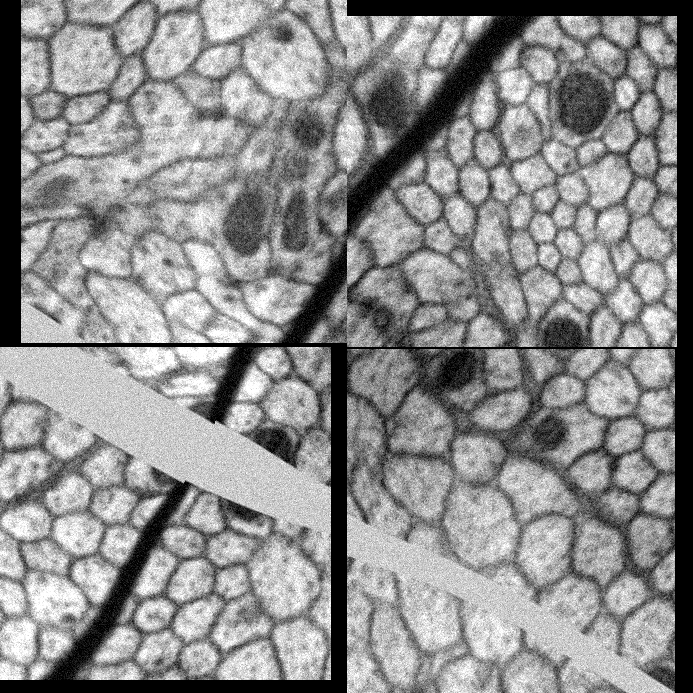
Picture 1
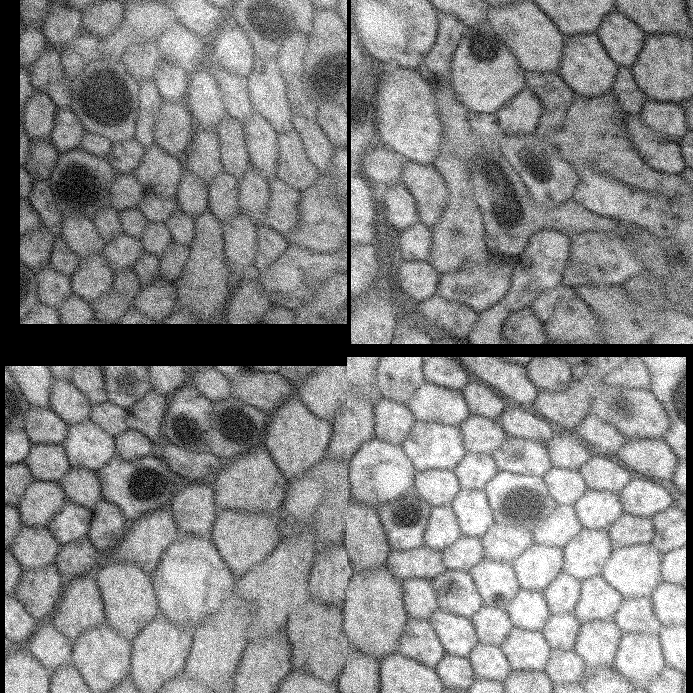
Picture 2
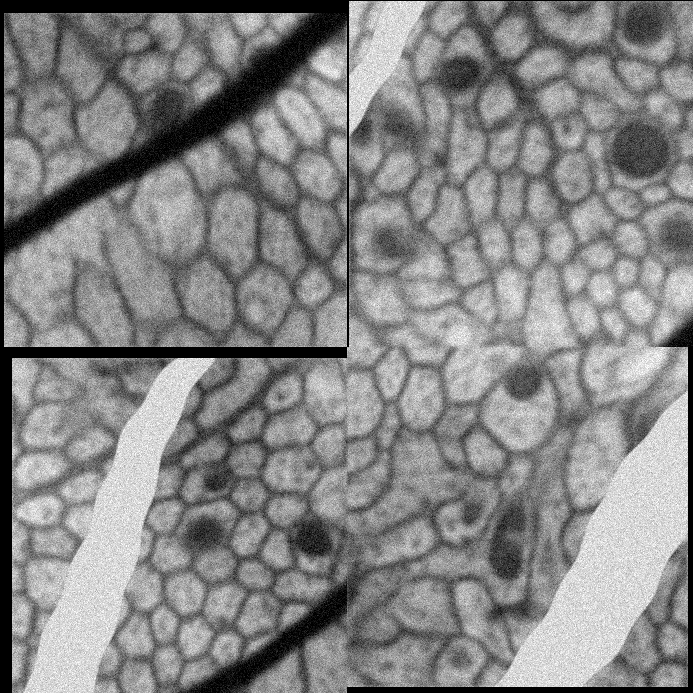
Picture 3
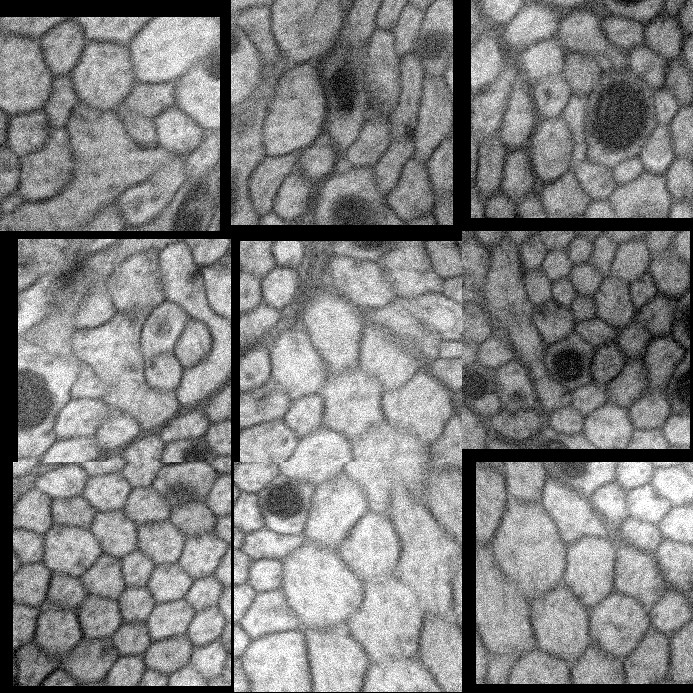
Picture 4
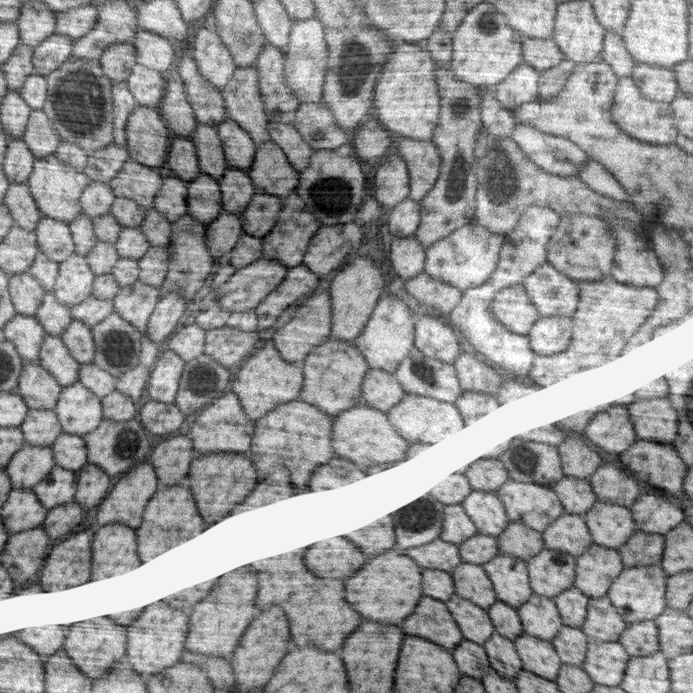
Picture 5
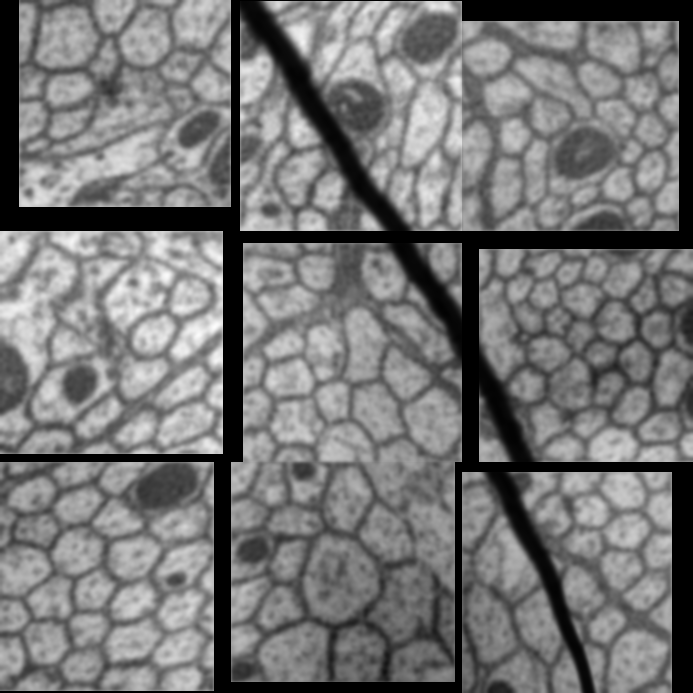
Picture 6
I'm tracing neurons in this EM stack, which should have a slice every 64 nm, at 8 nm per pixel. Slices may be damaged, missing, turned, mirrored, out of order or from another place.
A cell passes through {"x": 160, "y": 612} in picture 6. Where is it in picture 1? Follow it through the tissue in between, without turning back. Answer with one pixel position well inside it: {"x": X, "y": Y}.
{"x": 157, "y": 611}

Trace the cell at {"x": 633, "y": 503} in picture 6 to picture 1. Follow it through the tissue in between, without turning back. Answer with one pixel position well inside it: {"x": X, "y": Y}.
{"x": 670, "y": 452}

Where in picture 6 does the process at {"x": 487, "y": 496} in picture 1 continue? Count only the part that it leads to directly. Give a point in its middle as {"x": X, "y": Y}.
{"x": 514, "y": 555}

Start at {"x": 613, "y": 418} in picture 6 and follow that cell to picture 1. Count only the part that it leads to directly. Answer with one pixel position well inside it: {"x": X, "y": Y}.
{"x": 635, "y": 342}

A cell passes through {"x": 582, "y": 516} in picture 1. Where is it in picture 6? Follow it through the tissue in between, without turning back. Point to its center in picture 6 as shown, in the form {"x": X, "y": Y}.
{"x": 576, "y": 592}

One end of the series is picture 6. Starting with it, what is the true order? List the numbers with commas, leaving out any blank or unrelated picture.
6, 2, 3, 4, 5, 1

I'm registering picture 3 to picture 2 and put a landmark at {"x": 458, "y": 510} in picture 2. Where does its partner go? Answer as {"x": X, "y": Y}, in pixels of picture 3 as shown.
{"x": 263, "y": 535}

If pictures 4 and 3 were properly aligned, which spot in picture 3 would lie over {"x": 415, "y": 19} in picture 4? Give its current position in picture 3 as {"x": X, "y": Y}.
{"x": 438, "y": 46}

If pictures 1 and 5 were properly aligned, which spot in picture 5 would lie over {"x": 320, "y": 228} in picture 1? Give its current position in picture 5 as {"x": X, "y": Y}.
{"x": 434, "y": 186}

